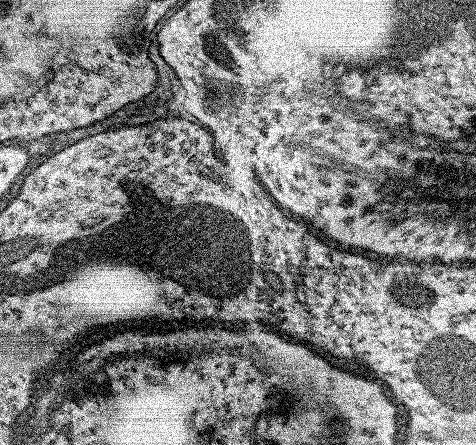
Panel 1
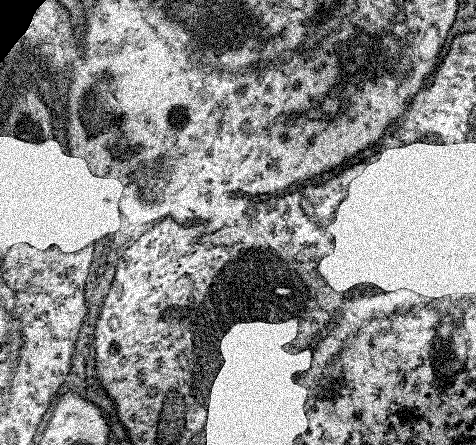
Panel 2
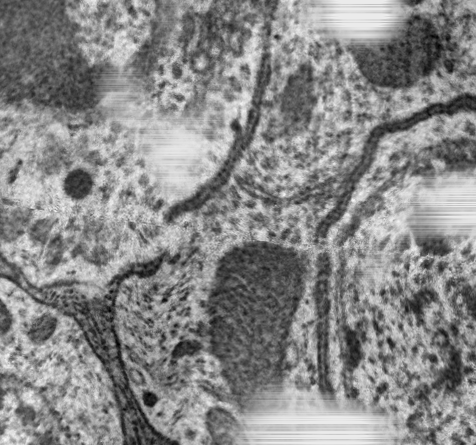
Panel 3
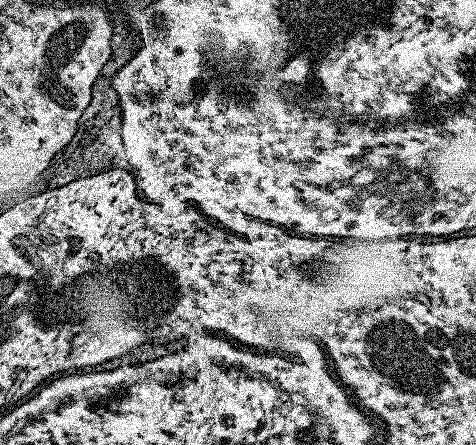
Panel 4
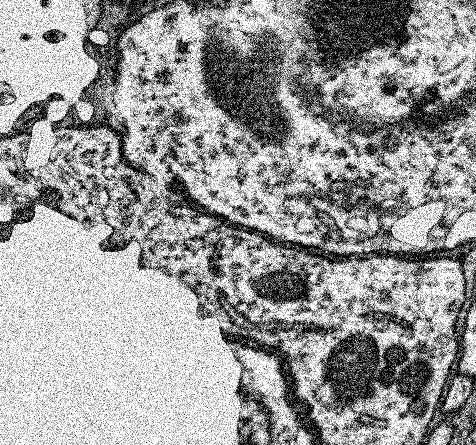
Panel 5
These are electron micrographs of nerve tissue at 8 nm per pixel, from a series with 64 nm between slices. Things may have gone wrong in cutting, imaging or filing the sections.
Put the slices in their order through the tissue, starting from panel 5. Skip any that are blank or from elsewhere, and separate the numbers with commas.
5, 4, 3, 2, 1

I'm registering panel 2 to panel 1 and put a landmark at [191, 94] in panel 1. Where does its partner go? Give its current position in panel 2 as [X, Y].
[127, 212]

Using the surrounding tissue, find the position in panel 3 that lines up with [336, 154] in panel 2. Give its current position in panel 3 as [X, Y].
[235, 129]

